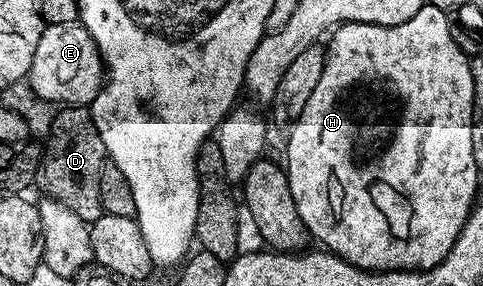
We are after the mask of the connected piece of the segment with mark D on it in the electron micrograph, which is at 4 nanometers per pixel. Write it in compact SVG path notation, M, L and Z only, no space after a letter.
M63 106L51 120L39 158L38 187L43 187L42 195L48 200L61 202L61 206L73 210L77 218L85 221L101 218L105 213L101 206L101 170L108 163L105 142L97 134L95 117L87 106Z

